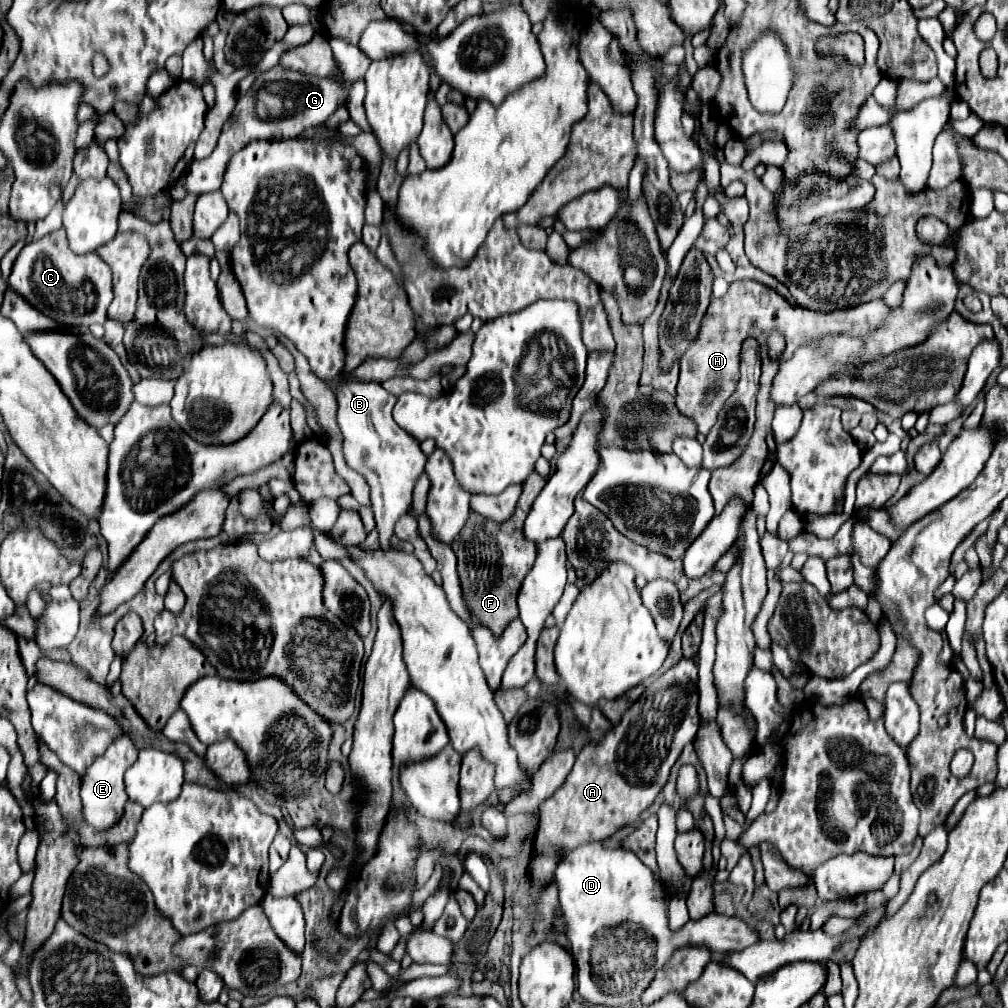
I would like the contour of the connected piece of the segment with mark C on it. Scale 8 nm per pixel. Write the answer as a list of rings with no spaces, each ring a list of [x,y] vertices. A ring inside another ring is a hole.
[[[64,230],[26,244],[12,268],[8,284],[16,294],[46,316],[92,314],[98,324],[106,322],[106,310],[114,298],[112,272],[108,264],[104,264],[104,260],[100,260],[94,252],[74,254],[68,248]]]

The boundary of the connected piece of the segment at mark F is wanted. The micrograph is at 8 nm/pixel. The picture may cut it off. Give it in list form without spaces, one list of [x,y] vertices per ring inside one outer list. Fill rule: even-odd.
[[[536,472],[528,476],[522,484],[522,494],[518,498],[516,510],[506,522],[494,522],[476,512],[470,512],[468,524],[464,524],[460,536],[456,536],[456,540],[450,544],[458,560],[458,578],[466,608],[474,624],[486,626],[488,630],[492,630],[494,636],[500,636],[504,628],[516,618],[518,590],[536,558],[536,546],[532,542],[526,542],[524,538],[524,520],[544,484],[546,478],[538,476]]]

